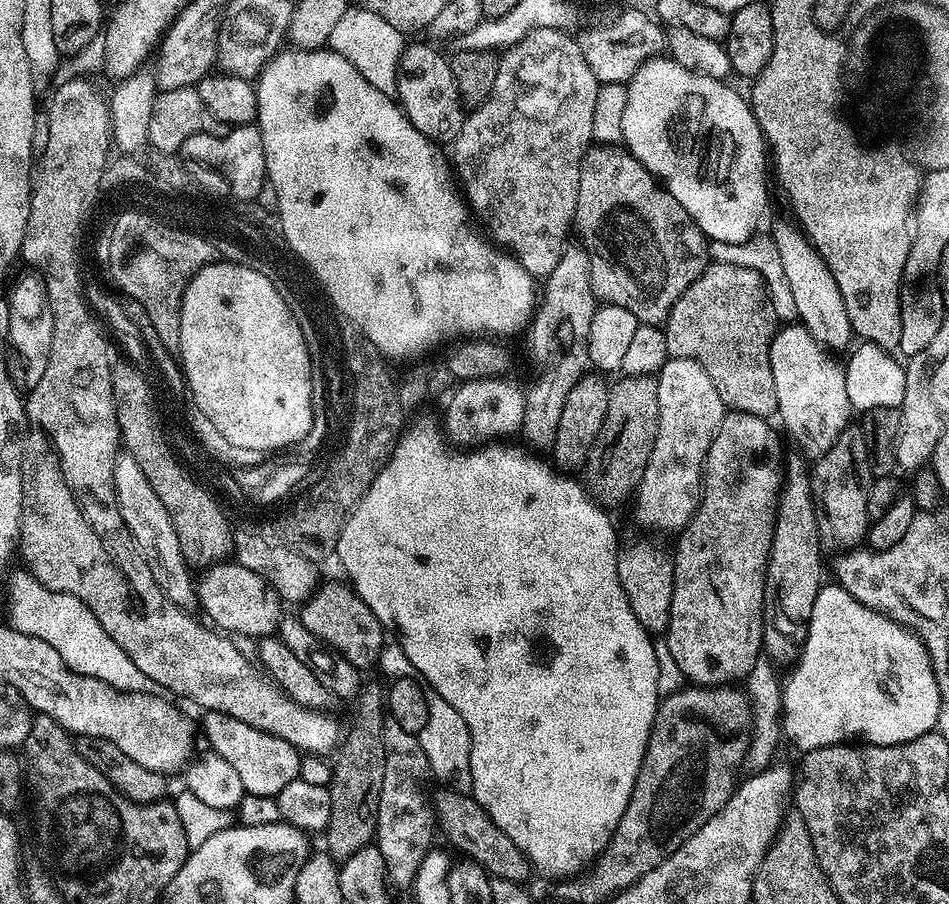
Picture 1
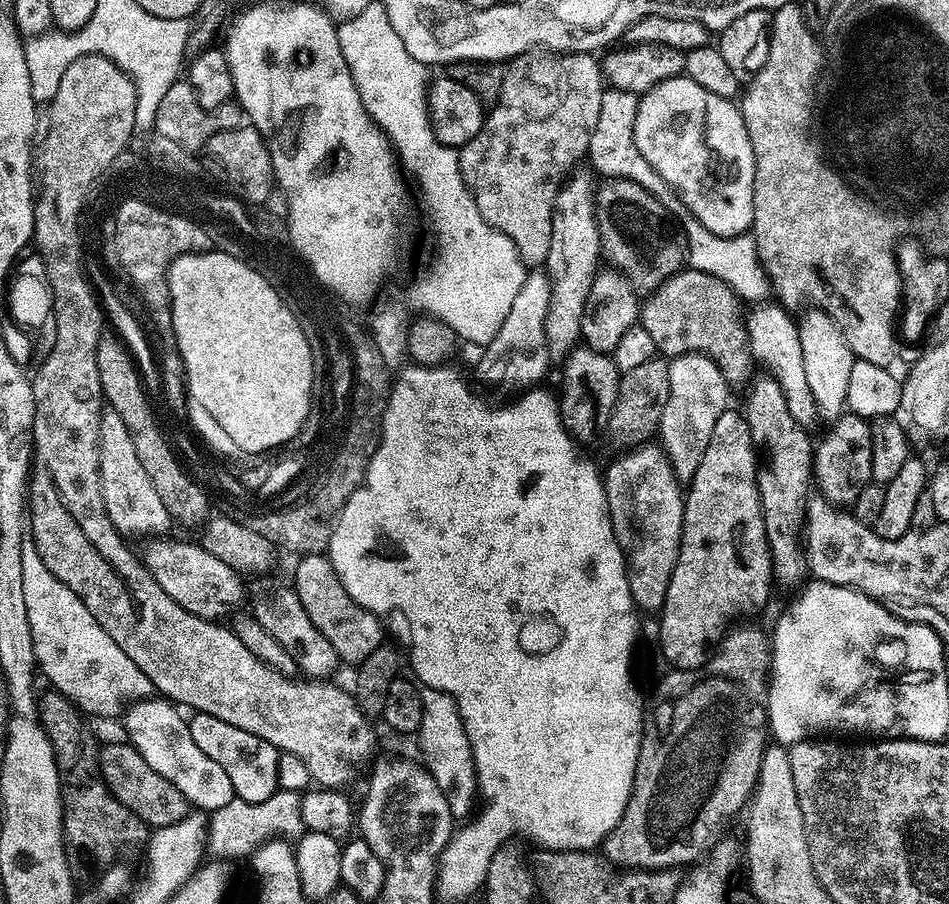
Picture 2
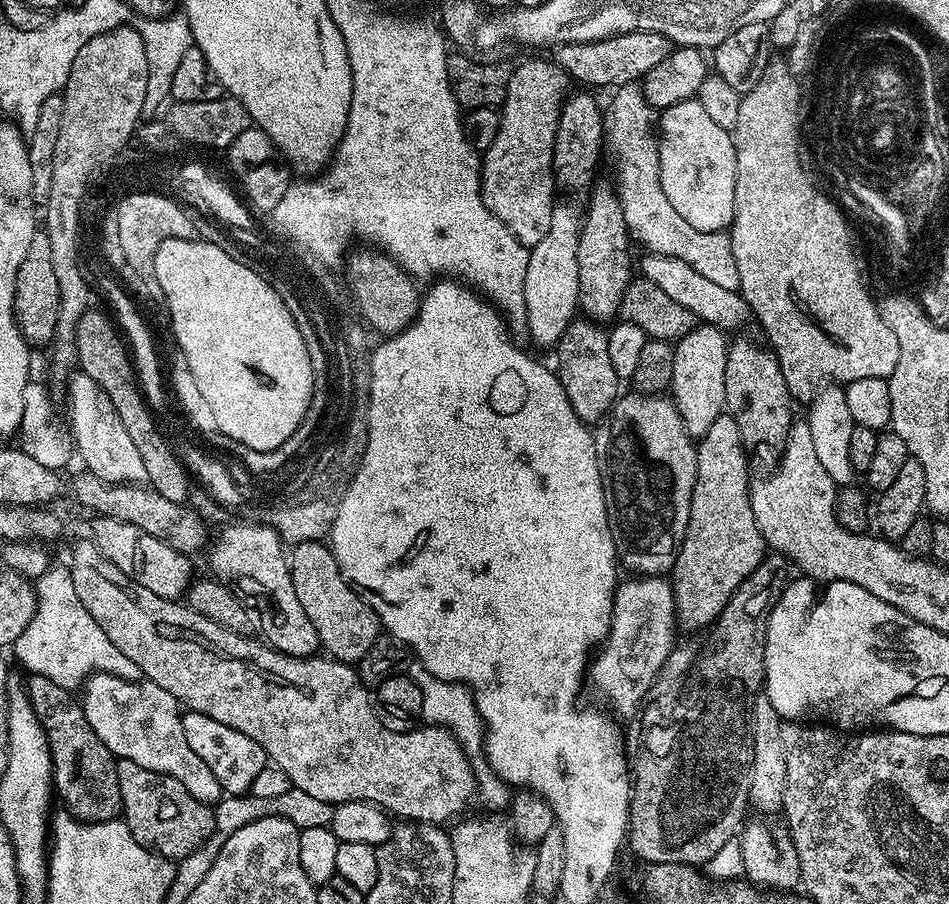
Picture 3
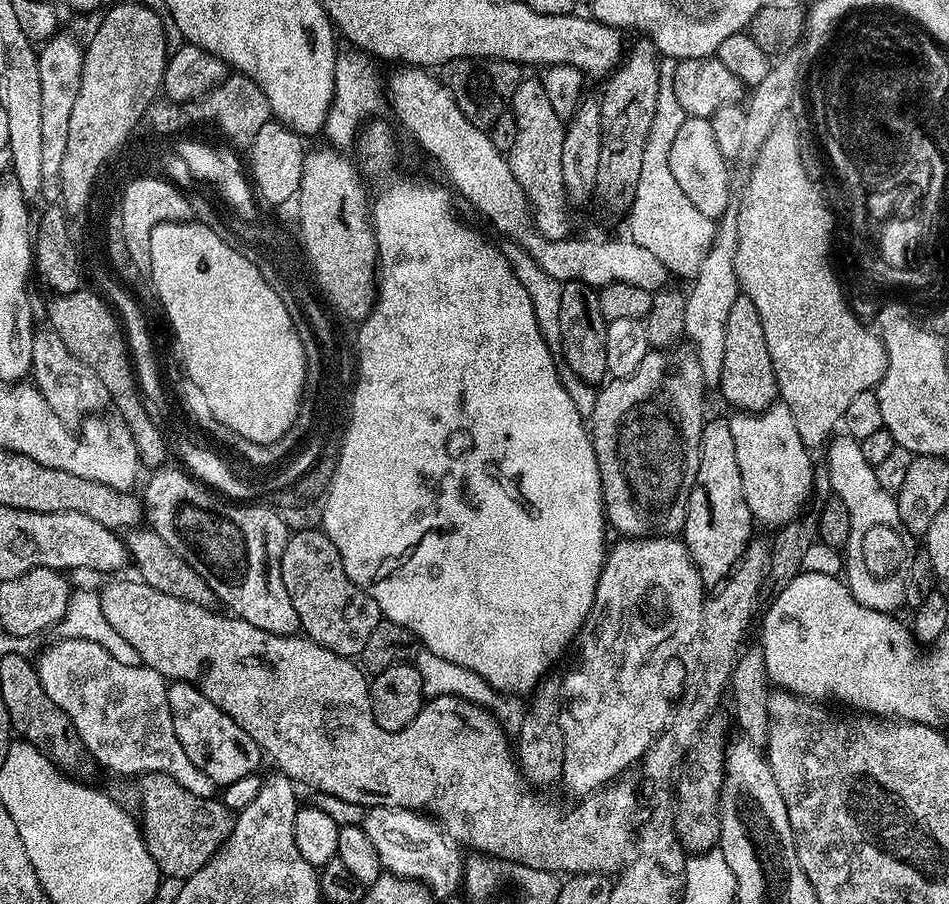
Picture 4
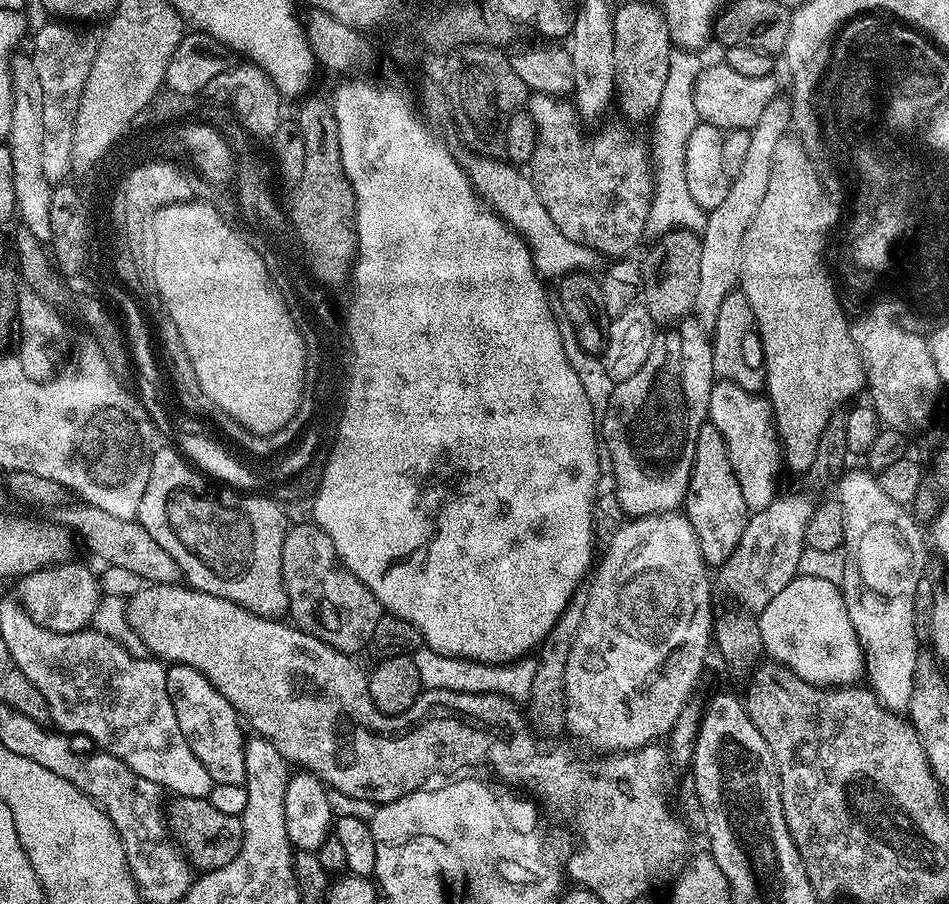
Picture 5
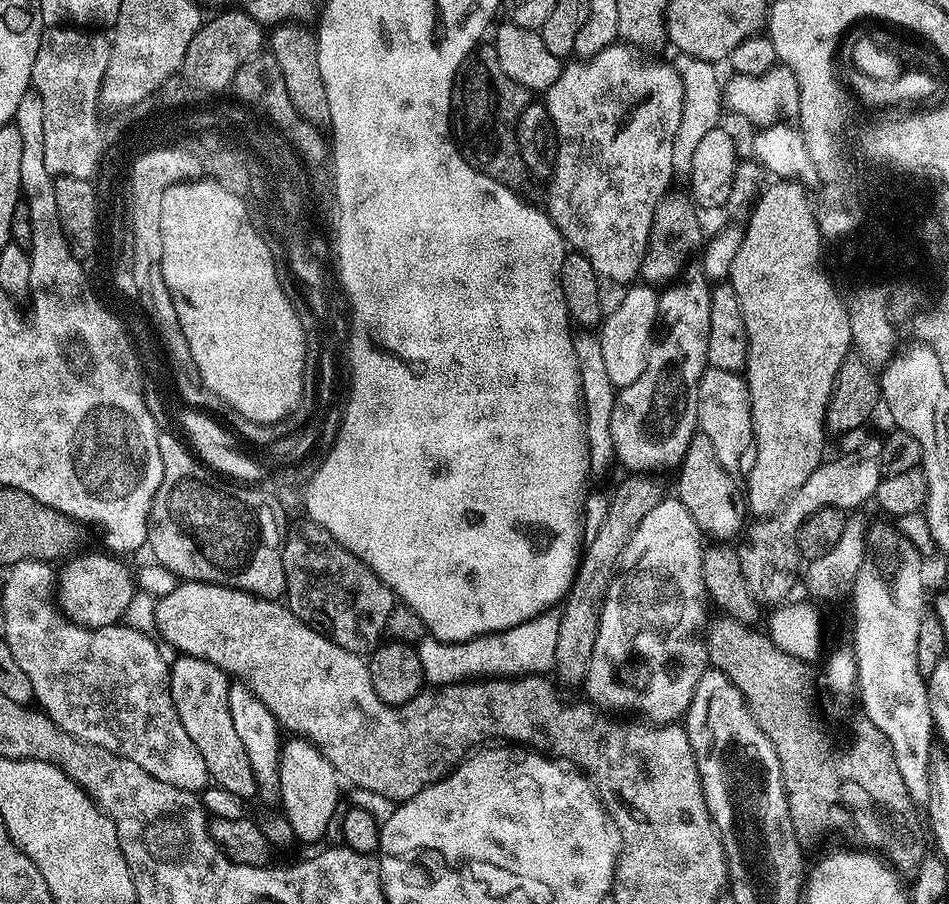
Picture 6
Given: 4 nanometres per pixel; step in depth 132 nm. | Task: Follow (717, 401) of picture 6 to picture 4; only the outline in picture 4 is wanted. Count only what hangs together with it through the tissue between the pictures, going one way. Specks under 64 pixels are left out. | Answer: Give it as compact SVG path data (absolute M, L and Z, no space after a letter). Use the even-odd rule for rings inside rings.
M782 402L772 404L765 412L733 411L727 417L730 434L734 437L734 451L738 458L738 471L742 474L742 494L746 494L746 506L750 506L753 521L764 524L783 526L799 517L808 500L808 492L813 491L814 475L813 453L804 445L798 434L798 426L794 426L794 414L790 414L790 406Z

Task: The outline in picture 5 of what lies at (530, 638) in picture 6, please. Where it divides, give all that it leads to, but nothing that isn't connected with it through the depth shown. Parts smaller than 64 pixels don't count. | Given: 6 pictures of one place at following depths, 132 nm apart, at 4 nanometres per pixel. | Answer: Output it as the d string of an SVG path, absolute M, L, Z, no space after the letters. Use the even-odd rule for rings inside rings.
M427 646L416 651L411 658L414 666L418 666L418 678L425 689L454 690L466 694L498 694L517 702L527 701L532 695L536 674L536 661L532 658L491 664L482 660L438 654Z

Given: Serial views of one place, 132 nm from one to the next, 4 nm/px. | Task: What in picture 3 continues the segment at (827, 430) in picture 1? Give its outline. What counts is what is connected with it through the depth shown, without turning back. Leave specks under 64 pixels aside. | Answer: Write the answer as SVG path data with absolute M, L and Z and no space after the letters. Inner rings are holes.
M656 253L644 256L641 262L640 259L638 262L641 277L665 291L668 298L674 299L674 302L678 302L684 309L690 310L693 317L701 323L714 325L721 330L729 330L728 328L740 328L750 320L749 306L739 291L731 292L715 285L710 278L703 277L692 266L673 256L660 256Z

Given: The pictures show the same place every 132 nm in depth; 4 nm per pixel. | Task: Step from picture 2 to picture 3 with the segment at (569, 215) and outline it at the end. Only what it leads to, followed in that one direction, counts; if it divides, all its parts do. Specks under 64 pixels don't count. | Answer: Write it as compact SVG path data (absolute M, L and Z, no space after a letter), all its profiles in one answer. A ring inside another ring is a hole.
M573 91L565 99L554 138L552 174L556 177L557 185L561 189L584 187L587 189L593 183L592 175L595 174L596 167L600 164L600 148L602 152L605 147L604 113L601 105L596 105L596 100L591 96L591 94L593 95L591 91L576 91Z

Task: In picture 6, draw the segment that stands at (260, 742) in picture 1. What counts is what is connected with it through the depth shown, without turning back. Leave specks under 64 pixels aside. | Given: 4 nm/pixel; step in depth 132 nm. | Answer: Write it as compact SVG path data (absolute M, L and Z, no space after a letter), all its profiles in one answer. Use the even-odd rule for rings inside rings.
M183 654L177 655L176 661L170 667L172 669L170 694L174 698L174 710L178 710L178 718L182 718L182 727L186 729L186 734L190 734L194 746L198 746L198 754L202 754L202 759L206 761L206 770L211 783L217 788L225 788L245 802L251 801L251 796L257 795L258 785L254 778L254 770L250 768L250 758L246 756L246 749L238 739L238 733L234 731L234 718L230 718L230 706L228 705L230 677L228 673L202 658Z

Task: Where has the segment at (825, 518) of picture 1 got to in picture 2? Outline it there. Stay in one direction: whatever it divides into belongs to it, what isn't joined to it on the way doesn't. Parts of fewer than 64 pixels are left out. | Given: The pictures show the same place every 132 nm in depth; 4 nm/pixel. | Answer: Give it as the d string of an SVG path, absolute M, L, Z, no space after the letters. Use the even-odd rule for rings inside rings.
M848 410L844 415L837 416L831 423L832 432L825 434L814 448L812 458L812 475L814 484L820 488L819 493L825 500L837 506L851 506L862 494L867 484L873 483L872 478L872 447L870 434L872 425L865 417L857 416Z

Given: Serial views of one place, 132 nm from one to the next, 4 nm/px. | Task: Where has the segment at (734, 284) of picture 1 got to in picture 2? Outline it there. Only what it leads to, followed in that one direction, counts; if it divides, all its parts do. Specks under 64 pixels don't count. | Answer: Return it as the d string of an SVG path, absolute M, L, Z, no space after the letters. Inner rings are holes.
M685 267L653 288L643 297L638 323L654 338L654 346L661 357L685 356L688 352L700 352L703 356L709 356L722 370L729 386L743 385L749 379L748 374L754 367L752 352L748 349L747 329L743 324L741 315L738 316L738 297L727 284L708 274L702 274L698 270Z

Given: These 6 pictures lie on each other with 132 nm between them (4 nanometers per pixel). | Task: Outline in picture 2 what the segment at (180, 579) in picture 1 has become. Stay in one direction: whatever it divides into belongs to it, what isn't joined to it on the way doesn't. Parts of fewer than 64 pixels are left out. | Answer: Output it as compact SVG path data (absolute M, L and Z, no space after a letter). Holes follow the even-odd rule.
M105 407L100 414L98 426L98 470L100 471L100 489L104 499L104 509L112 525L122 534L140 534L143 538L153 534L164 534L170 525L170 517L166 506L162 506L162 498L154 491L142 461L134 450L134 442L130 439L130 430L122 418L110 407Z

